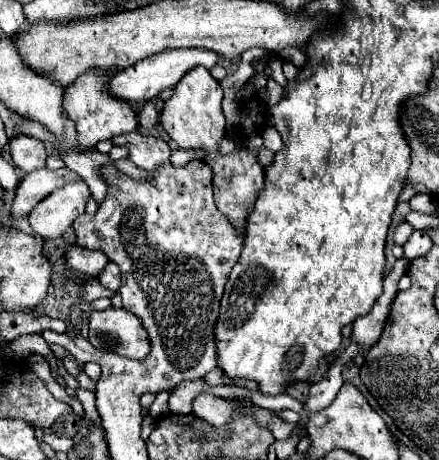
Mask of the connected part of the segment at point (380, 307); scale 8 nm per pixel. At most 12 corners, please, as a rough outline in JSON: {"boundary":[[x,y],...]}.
{"boundary":[[405,258],[383,280],[371,312],[353,322],[353,342],[363,348],[379,340],[387,322]]}

